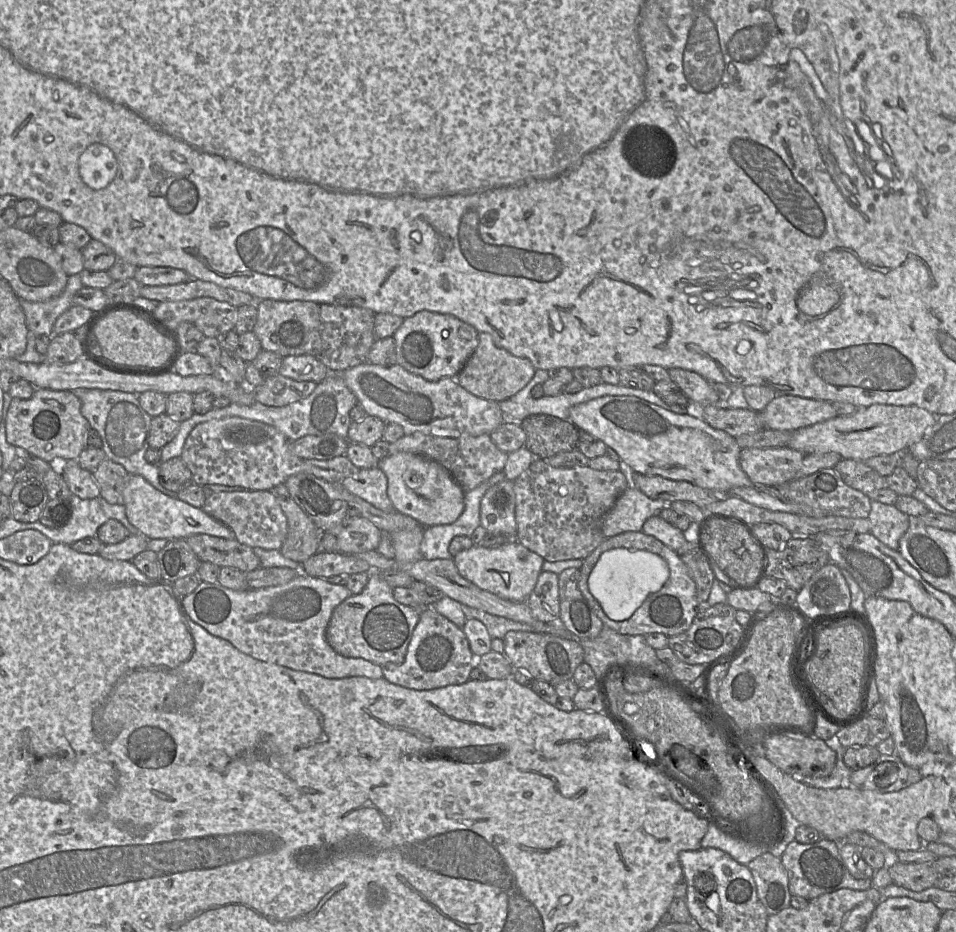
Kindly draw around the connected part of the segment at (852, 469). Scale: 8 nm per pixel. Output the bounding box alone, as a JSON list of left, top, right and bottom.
[834,458,887,496]

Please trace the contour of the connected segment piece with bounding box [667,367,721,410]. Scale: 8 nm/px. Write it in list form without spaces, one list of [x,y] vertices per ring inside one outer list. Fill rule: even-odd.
[[[681,367],[667,369],[670,379],[678,385],[697,410],[698,407],[720,405],[721,393],[706,378],[695,371]]]

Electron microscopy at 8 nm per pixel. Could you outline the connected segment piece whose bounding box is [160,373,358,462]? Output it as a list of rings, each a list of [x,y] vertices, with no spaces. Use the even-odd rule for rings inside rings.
[[[329,373],[322,382],[317,384],[315,390],[308,397],[286,406],[272,407],[259,402],[249,406],[230,403],[221,409],[213,408],[206,414],[194,413],[189,419],[181,422],[177,435],[161,449],[160,462],[165,462],[174,457],[181,457],[188,435],[199,423],[233,416],[271,425],[284,434],[290,442],[306,435],[322,434],[336,434],[341,438],[348,439],[348,430],[352,423],[349,412],[357,403],[355,395],[345,385],[344,381],[337,374]]]

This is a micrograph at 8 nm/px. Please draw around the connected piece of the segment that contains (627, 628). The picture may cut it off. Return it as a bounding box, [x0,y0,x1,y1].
[578,531,702,637]

